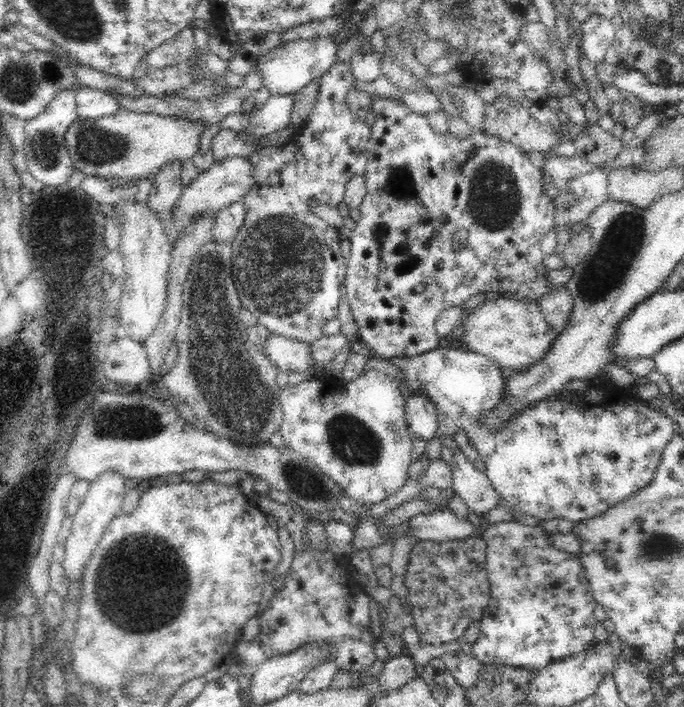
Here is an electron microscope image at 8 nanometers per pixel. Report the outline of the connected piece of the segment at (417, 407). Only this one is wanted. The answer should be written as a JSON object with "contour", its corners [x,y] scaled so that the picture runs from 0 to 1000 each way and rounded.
{"contour":[[[602,556],[594,564],[591,584],[594,584],[594,598],[596,598],[596,610],[599,610],[602,622],[608,622],[607,620],[615,620],[621,624],[635,621],[640,615],[640,608],[637,573],[632,564],[623,562],[620,556]]]}

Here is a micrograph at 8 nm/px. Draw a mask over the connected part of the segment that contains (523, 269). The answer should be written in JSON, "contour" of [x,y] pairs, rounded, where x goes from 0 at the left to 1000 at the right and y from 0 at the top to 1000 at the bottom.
{"contour":[[[544,137],[541,157],[548,161],[548,173],[542,180],[542,191],[537,212],[537,235],[532,243],[535,277],[523,297],[528,308],[518,325],[506,332],[512,339],[513,359],[507,368],[507,385],[501,397],[506,406],[510,430],[518,443],[518,454],[526,468],[525,481],[556,508],[599,506],[623,501],[640,492],[643,474],[637,471],[637,450],[648,438],[677,430],[690,419],[702,414],[727,413],[731,420],[763,426],[784,426],[795,421],[801,413],[813,410],[801,400],[804,382],[795,378],[797,361],[789,352],[789,339],[808,324],[813,290],[792,273],[794,245],[775,231],[773,218],[765,216],[746,202],[746,197],[734,198],[725,191],[693,185],[686,195],[665,195],[656,187],[640,190],[630,182],[621,163],[608,161],[594,146],[585,146],[573,137]]]}

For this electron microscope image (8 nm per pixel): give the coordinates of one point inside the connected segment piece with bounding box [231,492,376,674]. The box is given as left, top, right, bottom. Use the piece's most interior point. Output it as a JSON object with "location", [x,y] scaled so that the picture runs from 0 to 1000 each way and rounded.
{"location":[468,851]}

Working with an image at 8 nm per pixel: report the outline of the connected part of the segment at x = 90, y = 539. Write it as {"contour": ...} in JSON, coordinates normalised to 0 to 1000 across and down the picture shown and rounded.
{"contour":[[[164,666],[149,669],[140,679],[132,683],[117,720],[105,731],[107,744],[99,761],[94,767],[95,781],[88,793],[94,808],[96,808],[96,816],[99,816],[99,832],[117,820],[117,813],[121,813],[129,791],[140,778],[152,751],[158,747],[164,734],[183,723],[180,707],[183,697],[187,694],[181,689],[181,678],[175,669]]]}

